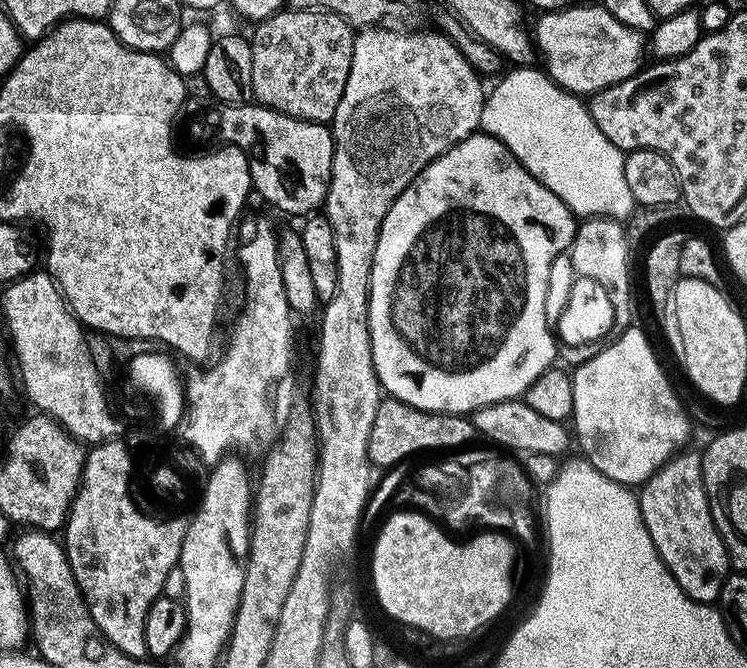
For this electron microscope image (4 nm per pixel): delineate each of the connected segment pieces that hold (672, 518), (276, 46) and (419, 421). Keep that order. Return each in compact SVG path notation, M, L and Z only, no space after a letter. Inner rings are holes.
M681 450L655 472L639 489L640 513L650 538L682 590L699 604L719 601L724 581L730 575L728 551L714 526L704 485L701 453Z
M281 10L266 20L259 21L250 32L252 57L254 58L253 97L266 108L273 108L287 116L299 120L309 120L315 124L328 124L338 110L346 90L346 78L350 78L350 62L354 58L356 32L333 12L297 12Z
M391 398L381 399L378 410L374 414L374 426L370 426L370 442L368 443L368 459L372 461L377 469L391 469L393 466L400 466L407 456L415 452L436 452L439 448L444 450L460 450L473 443L477 439L476 427L472 425L467 415L454 412L423 412L414 406L406 406L406 402L393 400Z

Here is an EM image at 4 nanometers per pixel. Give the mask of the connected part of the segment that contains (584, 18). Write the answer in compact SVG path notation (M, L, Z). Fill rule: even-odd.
M598 2L592 4L569 3L567 8L559 10L544 10L536 20L536 29L531 29L530 35L534 41L535 51L544 59L543 71L559 88L564 88L573 96L590 98L596 92L606 90L615 84L621 84L626 78L635 76L645 63L646 40L641 33L630 30L630 26L622 26L614 14L610 14Z

